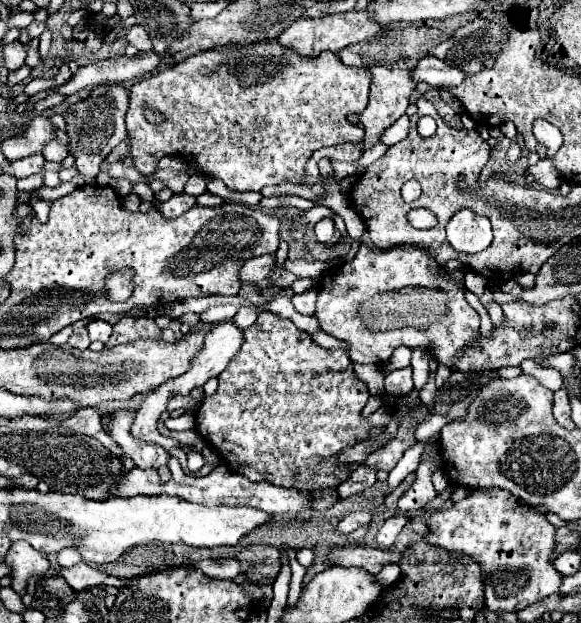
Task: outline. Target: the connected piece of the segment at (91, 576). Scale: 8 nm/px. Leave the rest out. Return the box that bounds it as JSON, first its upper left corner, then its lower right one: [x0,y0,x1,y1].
[61,561,132,591]

